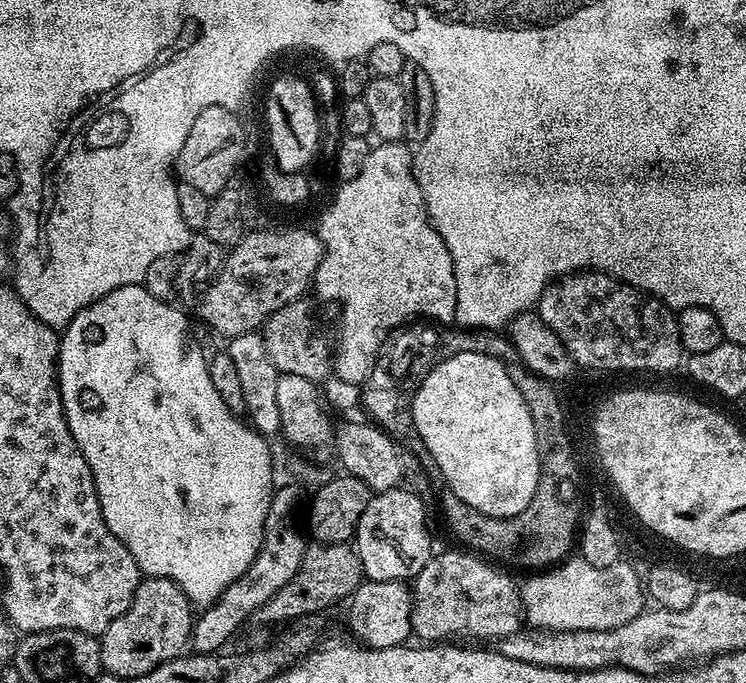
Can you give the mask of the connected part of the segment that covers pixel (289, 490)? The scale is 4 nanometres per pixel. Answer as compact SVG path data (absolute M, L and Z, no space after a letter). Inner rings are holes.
M288 484L285 488L277 487L272 497L272 506L268 511L266 518L266 526L264 527L264 540L260 544L258 554L254 558L254 562L250 562L247 570L237 578L233 584L226 586L226 590L218 597L209 608L203 609L195 617L192 625L192 639L190 648L196 654L216 654L221 651L220 648L248 619L255 617L259 613L262 606L266 606L266 602L270 602L270 598L274 598L274 594L278 594L278 590L282 590L282 586L286 586L286 582L290 582L290 578L294 578L294 574L298 574L298 566L302 566L302 558L306 547L306 532L302 527L302 509L306 504L306 496L304 500L304 492L294 485Z

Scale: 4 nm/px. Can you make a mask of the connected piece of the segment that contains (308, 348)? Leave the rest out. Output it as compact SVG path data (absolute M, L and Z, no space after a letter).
M301 298L274 310L262 325L262 335L266 354L270 354L270 362L274 362L279 373L289 372L299 377L322 382L334 368L334 348L324 337L322 329L316 325L312 317L312 304L308 298Z

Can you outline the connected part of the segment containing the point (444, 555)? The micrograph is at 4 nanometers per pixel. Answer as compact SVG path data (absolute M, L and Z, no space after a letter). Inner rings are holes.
M456 550L460 552L440 552L437 551L431 560L426 562L426 566L422 566L422 570L415 576L414 583L411 585L412 590L412 631L418 637L421 636L421 641L424 642L452 642L457 636L457 641L460 642L491 642L500 640L504 636L509 636L515 632L521 631L522 628L522 588L519 583L515 584L510 577L499 567L493 566L487 559L481 558L476 554L469 554L464 550Z

